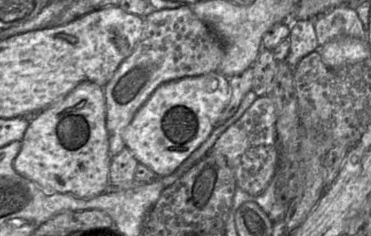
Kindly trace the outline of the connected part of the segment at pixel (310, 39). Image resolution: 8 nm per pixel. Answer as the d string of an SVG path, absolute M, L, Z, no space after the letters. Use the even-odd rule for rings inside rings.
M295 20L290 26L290 52L286 61L295 68L301 59L319 49L314 20Z

